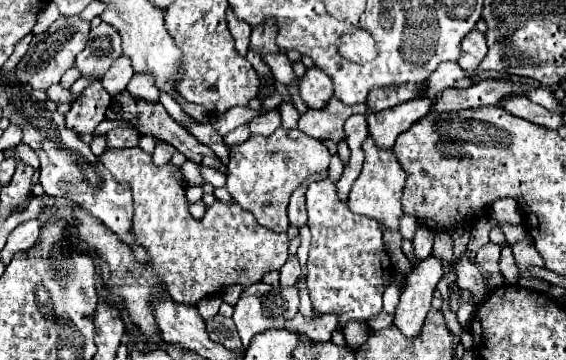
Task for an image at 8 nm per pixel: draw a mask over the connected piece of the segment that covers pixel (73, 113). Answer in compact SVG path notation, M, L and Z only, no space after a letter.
M100 81L90 83L66 113L66 127L70 127L70 131L74 131L76 135L92 133L96 125L104 121L108 103L110 95L102 87L102 83Z

